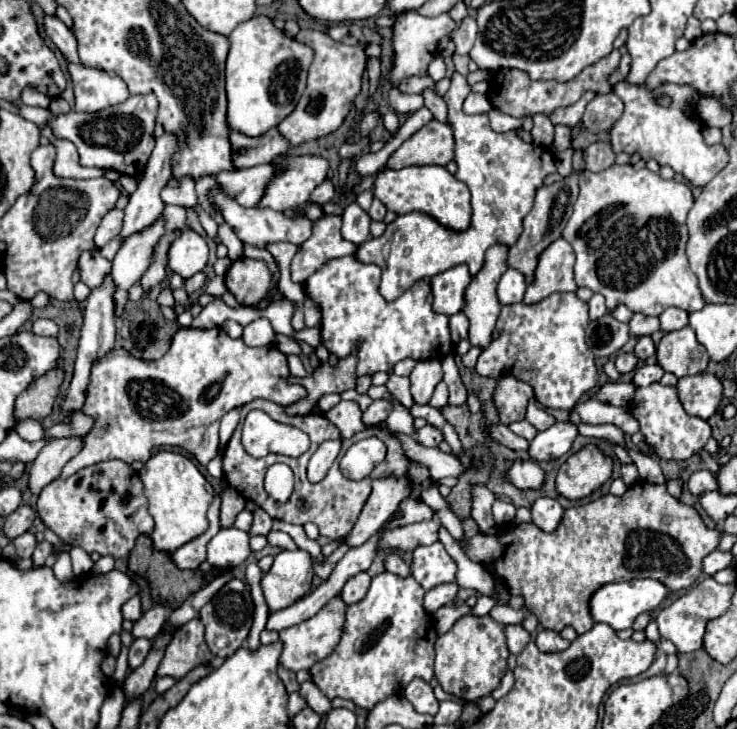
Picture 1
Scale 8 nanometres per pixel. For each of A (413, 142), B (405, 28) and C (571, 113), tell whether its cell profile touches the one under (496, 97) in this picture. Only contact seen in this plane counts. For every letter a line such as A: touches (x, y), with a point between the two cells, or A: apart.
A: apart
B: apart
C: touches (575, 102)

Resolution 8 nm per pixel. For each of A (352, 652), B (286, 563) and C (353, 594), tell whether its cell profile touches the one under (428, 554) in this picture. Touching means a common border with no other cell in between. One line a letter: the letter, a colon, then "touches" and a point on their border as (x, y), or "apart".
A: touches (417, 582)
B: apart
C: apart

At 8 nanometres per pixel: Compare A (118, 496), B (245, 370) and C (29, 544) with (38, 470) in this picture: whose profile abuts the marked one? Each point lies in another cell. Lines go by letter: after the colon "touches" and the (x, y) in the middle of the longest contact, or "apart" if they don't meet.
A: touches (47, 484)
B: touches (72, 457)
C: apart

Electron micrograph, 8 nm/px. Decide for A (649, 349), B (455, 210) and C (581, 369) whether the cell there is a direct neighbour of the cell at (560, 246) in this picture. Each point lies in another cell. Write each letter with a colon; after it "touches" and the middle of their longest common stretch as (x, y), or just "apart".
A: apart
B: apart
C: touches (547, 296)

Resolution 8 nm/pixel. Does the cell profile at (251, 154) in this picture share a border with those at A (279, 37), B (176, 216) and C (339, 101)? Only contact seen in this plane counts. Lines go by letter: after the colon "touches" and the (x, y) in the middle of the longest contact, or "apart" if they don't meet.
A: touches (252, 136)
B: apart
C: touches (283, 137)

